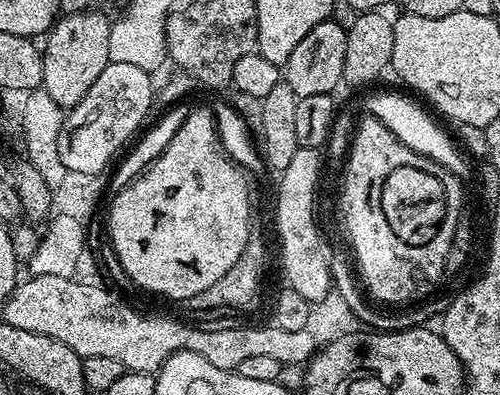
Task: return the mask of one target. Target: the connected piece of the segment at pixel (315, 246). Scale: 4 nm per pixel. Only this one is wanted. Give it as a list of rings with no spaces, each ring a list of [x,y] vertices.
[[[298,147],[296,154],[292,154],[292,162],[288,162],[288,166],[281,172],[279,180],[282,181],[278,184],[278,240],[282,243],[282,272],[286,275],[285,283],[292,290],[296,290],[296,294],[302,295],[304,299],[311,302],[324,298],[332,290],[332,285],[330,283],[330,256],[328,255],[328,252],[325,252],[325,250],[322,249],[322,240],[318,237],[318,224],[314,221],[314,191],[318,188],[318,171],[322,168],[321,159],[323,160],[323,157],[320,155],[319,149]]]

